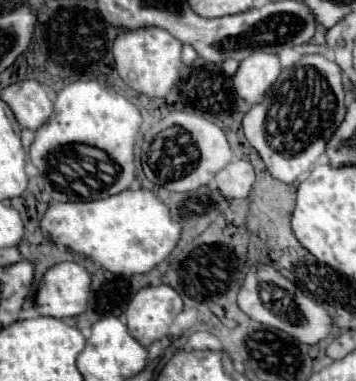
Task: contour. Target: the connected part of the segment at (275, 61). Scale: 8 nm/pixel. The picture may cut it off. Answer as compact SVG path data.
M251 53L251 57L239 63L233 77L235 91L241 99L249 103L263 101L265 91L277 81L281 73L281 63L277 55L271 53Z

